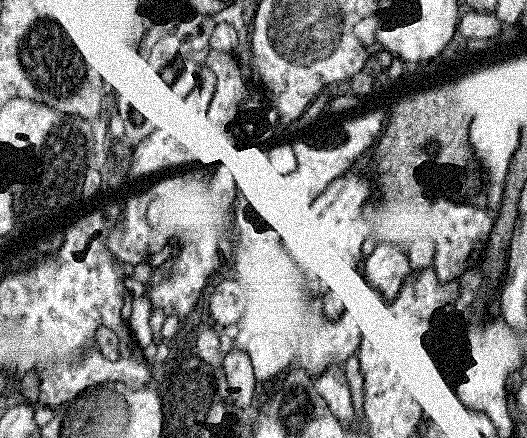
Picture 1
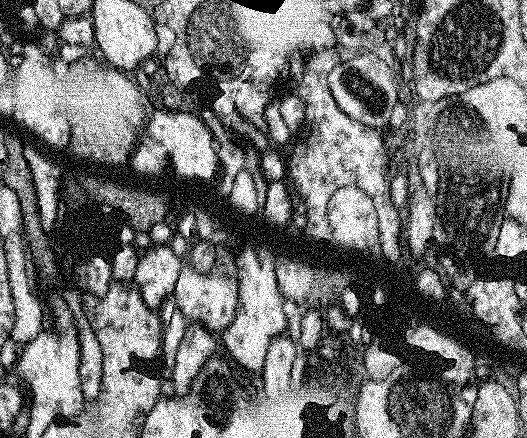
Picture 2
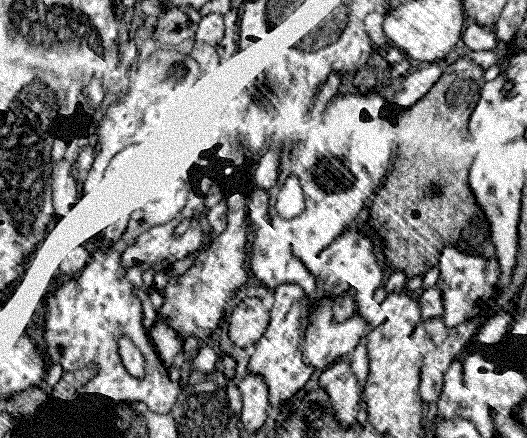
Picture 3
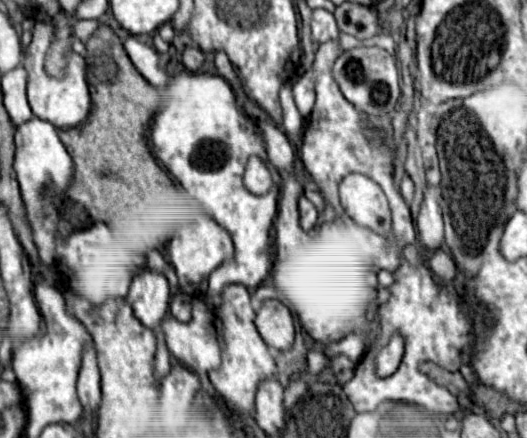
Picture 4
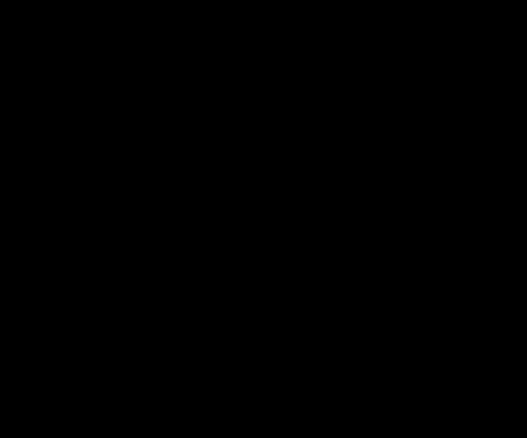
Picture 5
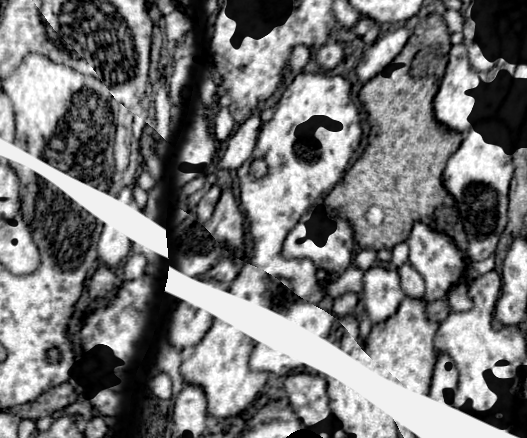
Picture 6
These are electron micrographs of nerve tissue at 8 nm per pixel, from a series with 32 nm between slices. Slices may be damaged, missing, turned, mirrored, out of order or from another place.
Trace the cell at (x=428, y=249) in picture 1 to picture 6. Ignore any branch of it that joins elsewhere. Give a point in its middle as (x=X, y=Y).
(x=411, y=283)

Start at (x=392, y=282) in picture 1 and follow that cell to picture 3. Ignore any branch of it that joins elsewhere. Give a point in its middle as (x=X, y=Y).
(x=398, y=316)

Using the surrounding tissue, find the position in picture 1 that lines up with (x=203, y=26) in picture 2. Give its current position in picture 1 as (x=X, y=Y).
(x=322, y=13)

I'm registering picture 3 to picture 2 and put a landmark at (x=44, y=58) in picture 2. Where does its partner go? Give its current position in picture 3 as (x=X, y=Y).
(x=512, y=62)

